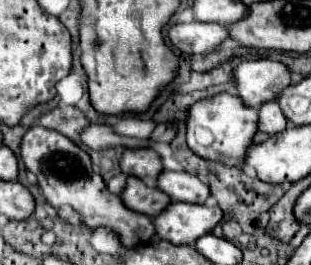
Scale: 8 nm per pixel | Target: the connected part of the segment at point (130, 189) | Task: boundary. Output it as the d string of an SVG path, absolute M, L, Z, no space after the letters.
M130 176L126 190L122 192L122 200L126 202L126 206L130 206L136 212L148 214L148 216L156 216L160 214L172 200L170 196L166 196L160 188L156 186L146 186L140 178Z

